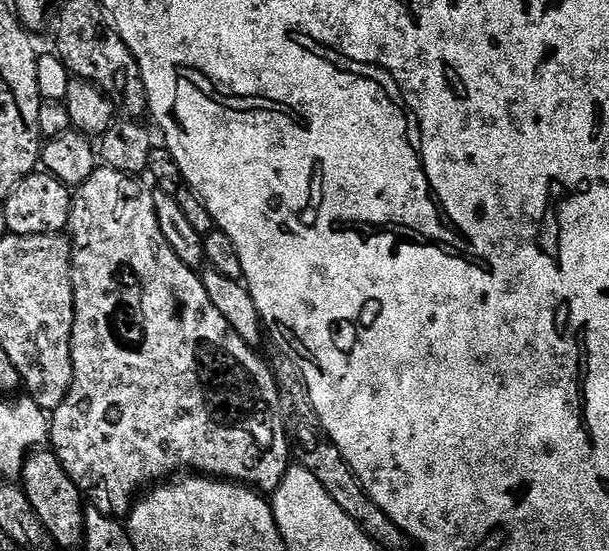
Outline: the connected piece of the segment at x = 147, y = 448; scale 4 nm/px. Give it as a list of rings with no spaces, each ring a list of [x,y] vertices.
[[[101,165],[91,173],[91,177],[87,177],[82,187],[76,188],[73,195],[73,212],[68,225],[68,230],[73,231],[73,235],[71,234],[73,249],[71,281],[75,305],[75,319],[71,329],[73,380],[71,389],[63,397],[62,403],[51,411],[48,442],[52,451],[59,457],[63,469],[67,469],[67,477],[71,477],[71,481],[75,481],[82,496],[105,515],[128,516],[139,493],[144,492],[150,485],[160,484],[178,473],[185,472],[196,473],[201,477],[223,479],[230,483],[240,483],[262,493],[272,493],[279,485],[279,481],[283,481],[287,469],[291,466],[291,451],[289,455],[287,437],[289,435],[280,415],[279,393],[270,364],[268,362],[265,364],[257,356],[258,352],[246,345],[243,337],[239,337],[239,333],[235,333],[231,325],[227,325],[223,313],[219,313],[219,309],[211,305],[211,297],[207,297],[207,289],[203,289],[200,274],[194,268],[183,265],[179,257],[175,257],[171,245],[167,245],[159,229],[159,221],[155,217],[153,191],[149,189],[145,191],[141,182],[140,178],[124,175]]]

